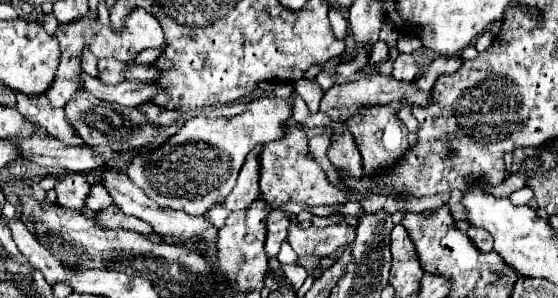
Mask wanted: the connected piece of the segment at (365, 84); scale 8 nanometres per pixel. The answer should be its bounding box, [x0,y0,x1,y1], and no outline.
[321,75,429,121]

